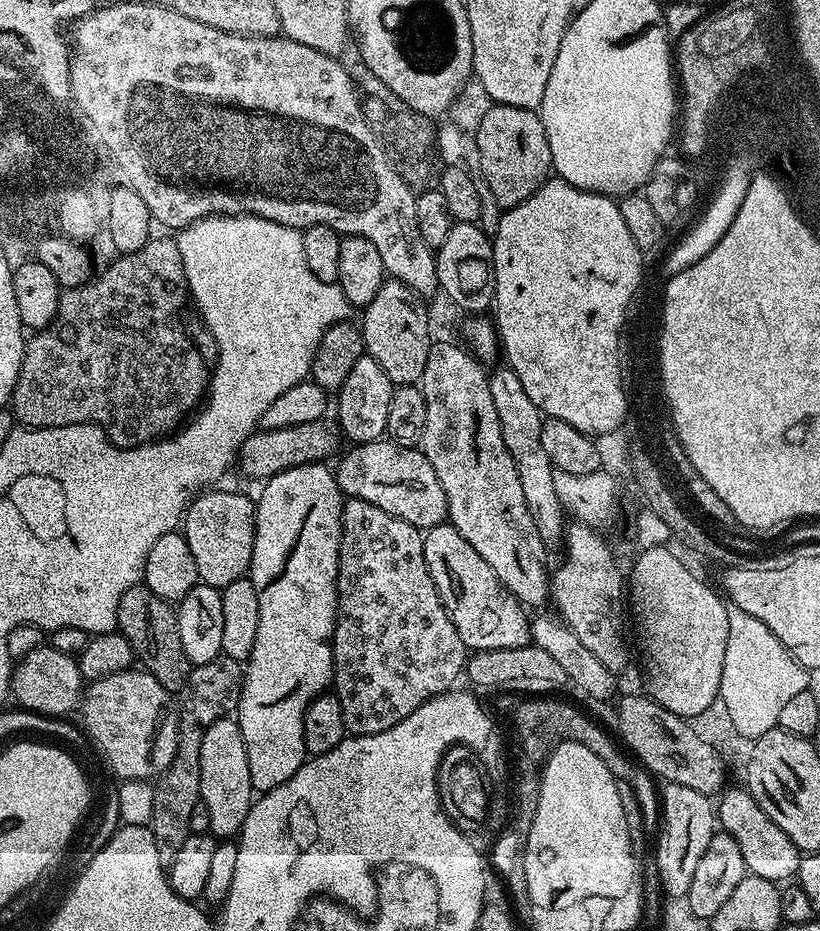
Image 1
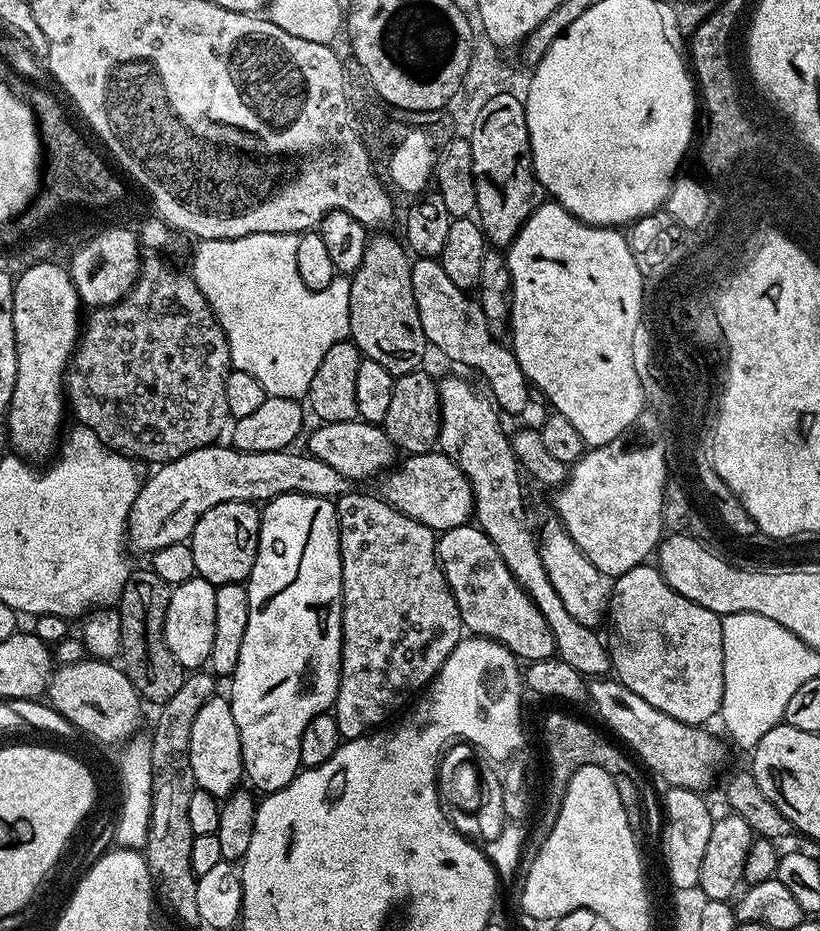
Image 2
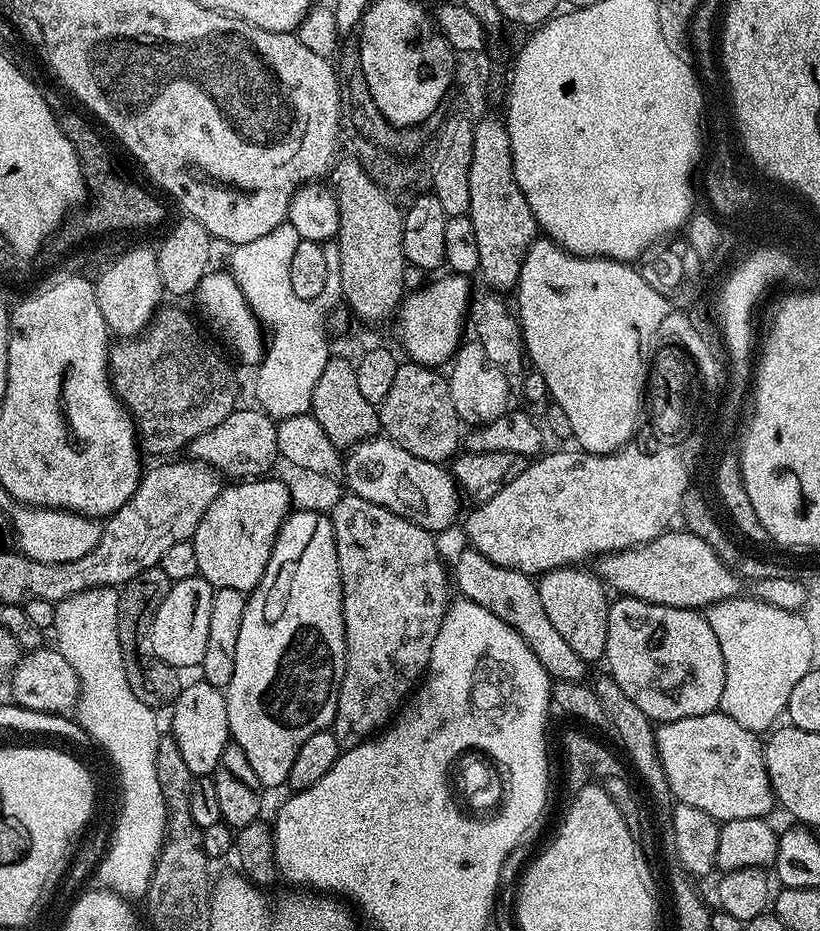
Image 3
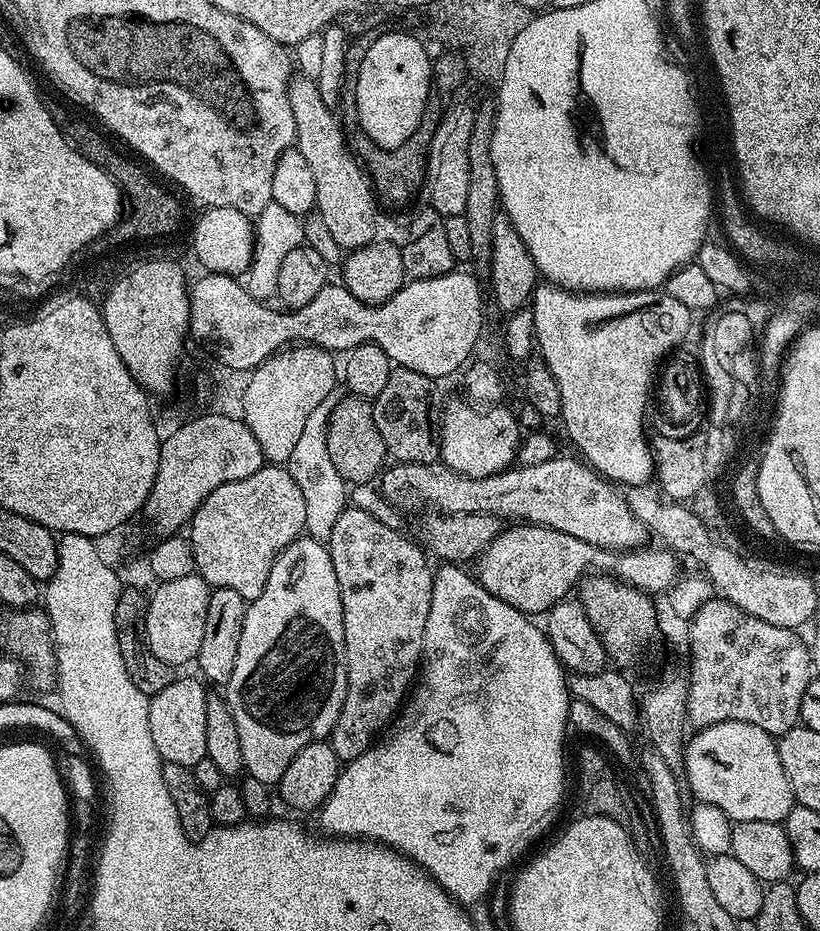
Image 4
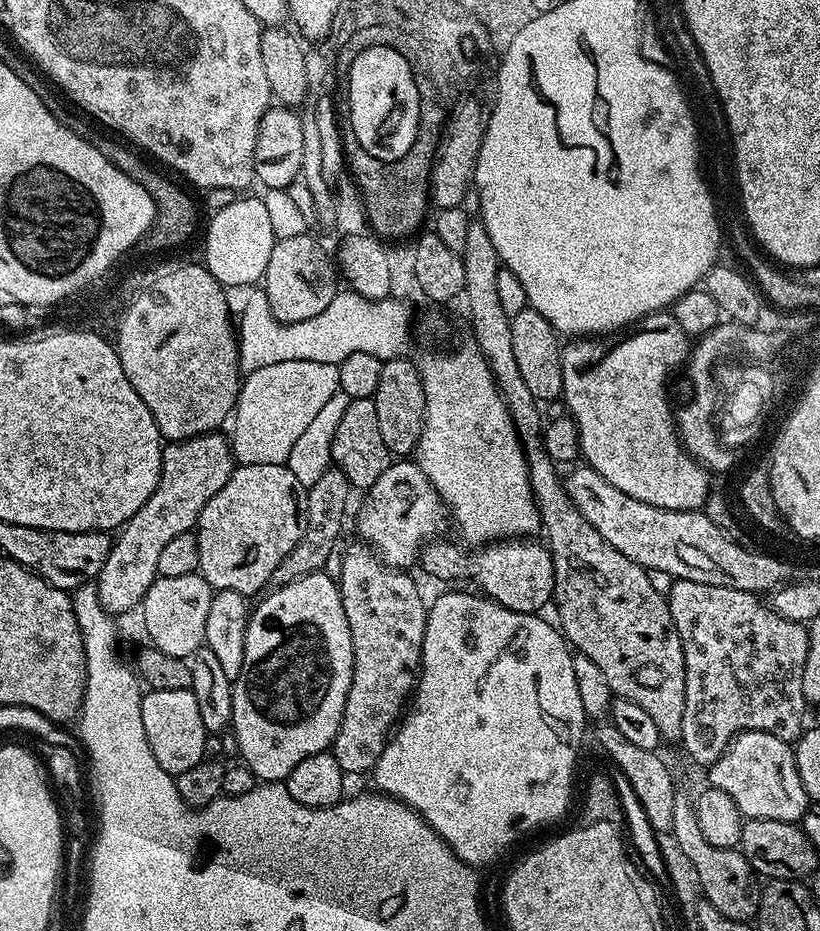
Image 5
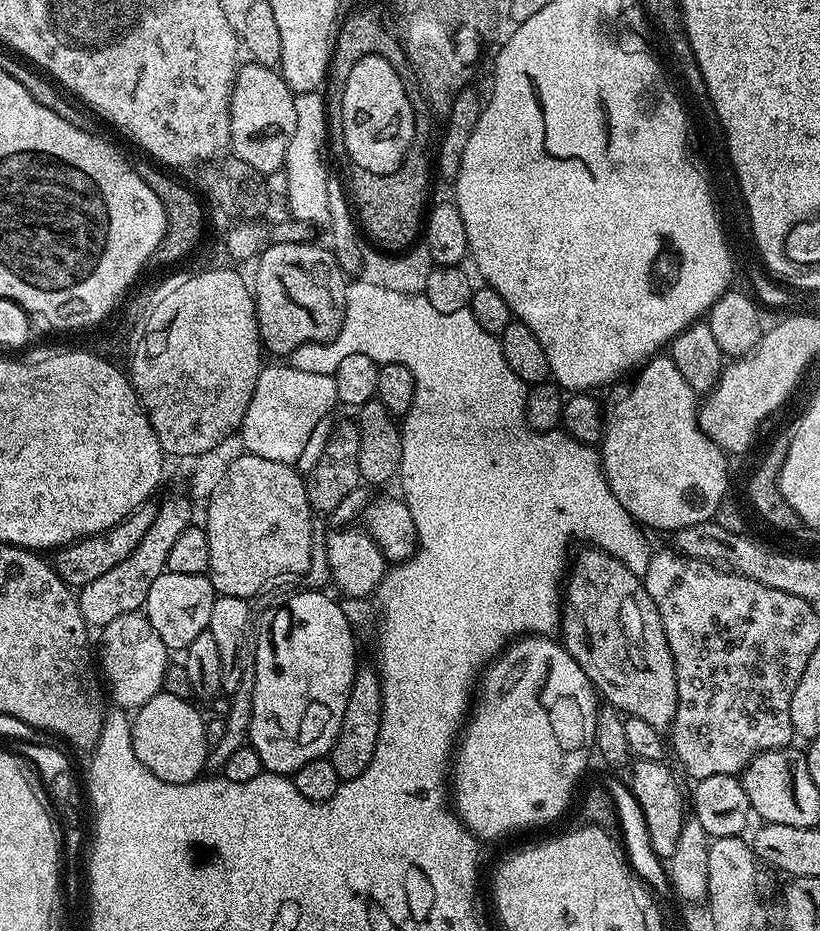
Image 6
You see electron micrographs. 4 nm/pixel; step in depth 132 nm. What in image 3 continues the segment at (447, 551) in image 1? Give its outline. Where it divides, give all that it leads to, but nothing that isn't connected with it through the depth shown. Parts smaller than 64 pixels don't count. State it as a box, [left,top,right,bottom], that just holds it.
[454,546,590,682]

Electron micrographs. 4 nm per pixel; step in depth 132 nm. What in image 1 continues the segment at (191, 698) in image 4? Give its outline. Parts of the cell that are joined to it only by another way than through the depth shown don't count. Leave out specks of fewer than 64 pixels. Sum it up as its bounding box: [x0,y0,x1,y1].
[198,719,254,838]

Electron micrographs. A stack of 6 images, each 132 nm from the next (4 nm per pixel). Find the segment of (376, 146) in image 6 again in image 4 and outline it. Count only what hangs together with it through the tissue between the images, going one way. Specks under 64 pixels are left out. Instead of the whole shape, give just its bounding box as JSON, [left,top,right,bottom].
[354,30,428,145]

